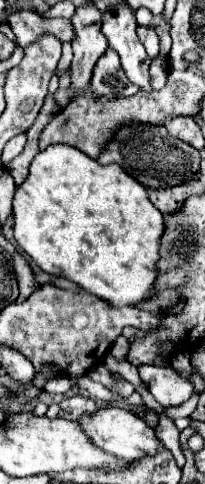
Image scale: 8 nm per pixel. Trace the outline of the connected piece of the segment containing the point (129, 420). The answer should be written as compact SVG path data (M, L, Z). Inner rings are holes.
M100 408L100 410L92 412L92 414L80 416L78 424L82 426L84 434L88 436L88 440L96 448L100 448L106 454L124 458L124 460L138 460L138 458L142 458L146 454L156 452L156 448L158 448L158 438L154 434L154 428L146 426L142 418L138 418L136 414L132 414L132 412L124 410L124 408Z

